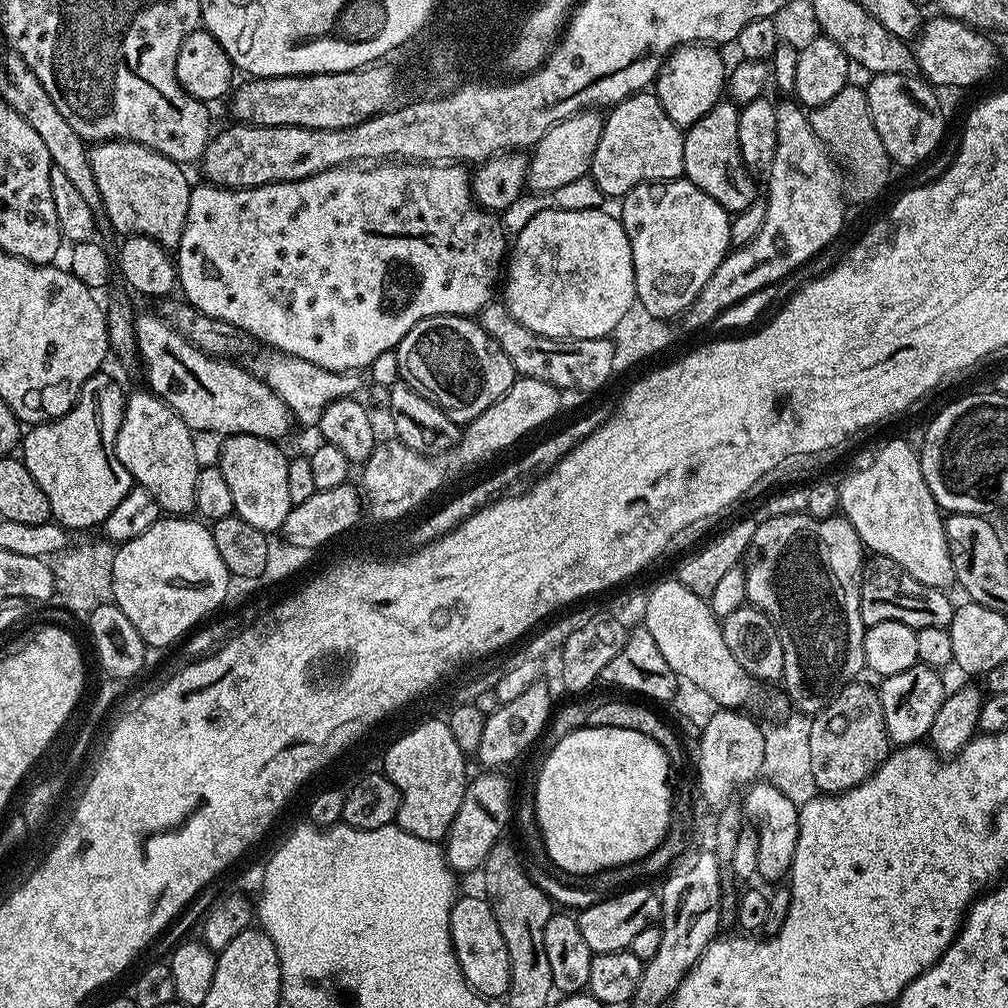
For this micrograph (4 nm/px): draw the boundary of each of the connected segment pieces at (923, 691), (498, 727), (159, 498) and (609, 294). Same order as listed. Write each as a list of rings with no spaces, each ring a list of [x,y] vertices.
[[[918,663],[910,670],[902,670],[902,674],[885,676],[879,681],[882,714],[886,722],[888,739],[893,745],[919,744],[927,737],[946,695],[944,680],[940,676],[943,675],[937,669]]]
[[[537,682],[518,694],[514,702],[500,704],[493,713],[485,715],[482,742],[478,742],[475,759],[480,759],[488,770],[500,770],[505,767],[503,764],[514,763],[535,740],[537,743],[543,737],[553,715],[552,692],[544,682]]]
[[[151,390],[143,391],[127,393],[122,426],[116,439],[116,457],[118,462],[122,462],[122,466],[126,466],[133,481],[139,487],[145,488],[150,498],[154,498],[154,502],[158,502],[161,513],[183,516],[191,513],[196,507],[196,487],[202,467],[202,461],[196,457],[196,444],[192,441],[194,433],[186,426],[186,422],[182,422],[182,418],[178,418],[176,411],[165,400],[160,399]]]
[[[603,207],[542,210],[542,214],[534,214],[534,218],[530,218],[530,222],[526,222],[511,241],[506,279],[502,284],[502,302],[508,307],[509,314],[526,326],[526,330],[534,330],[534,334],[555,340],[611,337],[622,314],[637,300],[630,240],[621,221],[604,211]]]

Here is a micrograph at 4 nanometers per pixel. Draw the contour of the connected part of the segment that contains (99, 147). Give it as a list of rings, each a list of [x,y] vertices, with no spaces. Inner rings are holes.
[[[105,140],[97,143],[95,147],[91,149],[89,155],[89,164],[93,168],[94,178],[97,180],[98,192],[101,194],[101,202],[103,204],[103,215],[108,215],[108,220],[114,227],[120,231],[121,237],[126,236],[145,236],[146,238],[154,238],[161,244],[163,248],[169,250],[175,250],[180,246],[180,239],[182,238],[182,230],[186,226],[186,210],[190,206],[190,194],[193,190],[193,185],[188,184],[188,176],[183,167],[179,164],[175,164],[170,158],[166,158],[162,154],[158,154],[154,150],[150,150],[146,146],[142,146],[138,142],[130,142],[129,140]]]

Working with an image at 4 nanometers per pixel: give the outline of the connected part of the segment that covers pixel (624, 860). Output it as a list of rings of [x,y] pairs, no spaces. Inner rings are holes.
[[[584,728],[566,734],[553,746],[547,749],[544,761],[540,764],[540,773],[536,776],[534,791],[536,794],[536,824],[540,828],[544,840],[545,850],[550,860],[561,870],[574,875],[596,875],[597,872],[606,871],[608,868],[620,868],[626,864],[633,864],[635,860],[646,858],[664,840],[672,822],[674,791],[668,785],[668,772],[670,761],[667,754],[654,742],[654,738],[646,738],[646,734],[638,734],[638,730],[622,730],[621,728]]]

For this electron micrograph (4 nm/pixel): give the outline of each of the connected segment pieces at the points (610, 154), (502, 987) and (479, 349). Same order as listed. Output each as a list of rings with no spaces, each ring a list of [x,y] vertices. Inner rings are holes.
[[[655,91],[635,92],[604,116],[602,138],[594,150],[591,177],[605,197],[623,198],[636,186],[684,176],[684,132],[662,110]]]
[[[461,895],[457,899],[450,914],[450,938],[458,958],[458,966],[468,985],[485,998],[507,997],[510,986],[510,958],[506,954],[506,938],[502,938],[502,930],[498,930],[492,908],[483,895]]]
[[[431,316],[422,322],[418,322],[402,338],[402,342],[394,349],[400,367],[400,380],[410,385],[422,398],[434,402],[457,424],[464,426],[468,421],[478,418],[482,410],[494,406],[506,390],[518,379],[512,368],[510,358],[502,354],[498,342],[494,342],[482,330],[475,319],[466,316]]]

